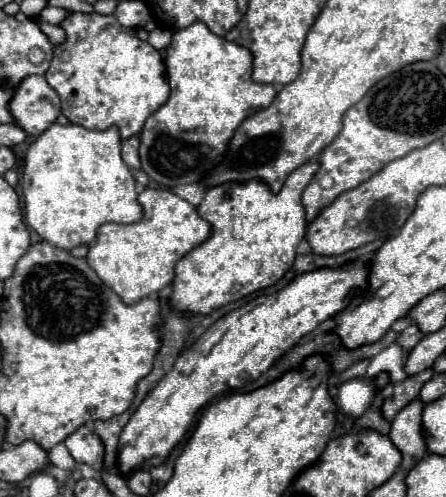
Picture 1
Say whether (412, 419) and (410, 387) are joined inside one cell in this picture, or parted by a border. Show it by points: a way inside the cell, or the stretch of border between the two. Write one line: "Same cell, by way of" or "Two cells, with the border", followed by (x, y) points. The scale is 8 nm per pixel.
Two cells, with the border (391, 422), (403, 408), (406, 408), (406, 405), (409, 405), (412, 401), (414, 401), (414, 399), (419, 398)

